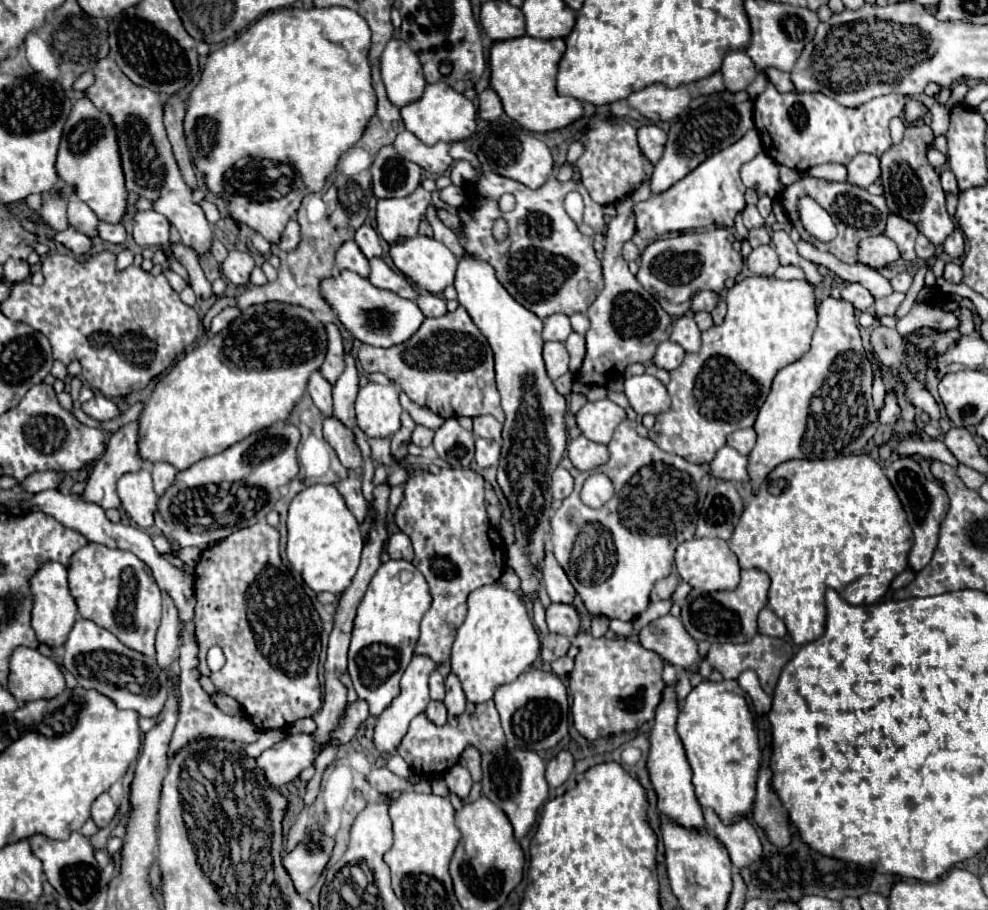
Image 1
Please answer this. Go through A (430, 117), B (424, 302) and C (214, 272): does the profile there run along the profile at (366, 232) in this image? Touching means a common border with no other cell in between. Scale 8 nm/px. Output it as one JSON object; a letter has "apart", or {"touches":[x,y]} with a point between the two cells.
{"A":"apart","B":"apart","C":"apart"}

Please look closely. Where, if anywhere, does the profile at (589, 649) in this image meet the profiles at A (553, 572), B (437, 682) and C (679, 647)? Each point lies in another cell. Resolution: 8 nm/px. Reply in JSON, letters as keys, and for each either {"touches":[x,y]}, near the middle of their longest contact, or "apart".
{"A":"apart","B":"apart","C":{"touches":[649,650]}}

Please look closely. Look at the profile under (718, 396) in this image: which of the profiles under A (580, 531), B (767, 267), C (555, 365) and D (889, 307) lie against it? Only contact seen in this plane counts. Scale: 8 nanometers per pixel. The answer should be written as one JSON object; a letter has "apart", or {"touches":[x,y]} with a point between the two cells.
{"A":{"touches":[672,453]},"B":{"touches":[761,275]},"C":"apart","D":"apart"}

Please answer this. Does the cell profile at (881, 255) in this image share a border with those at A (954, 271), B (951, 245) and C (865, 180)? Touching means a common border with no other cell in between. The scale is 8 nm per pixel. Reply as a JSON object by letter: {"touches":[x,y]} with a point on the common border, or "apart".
{"A":"apart","B":"apart","C":"apart"}

